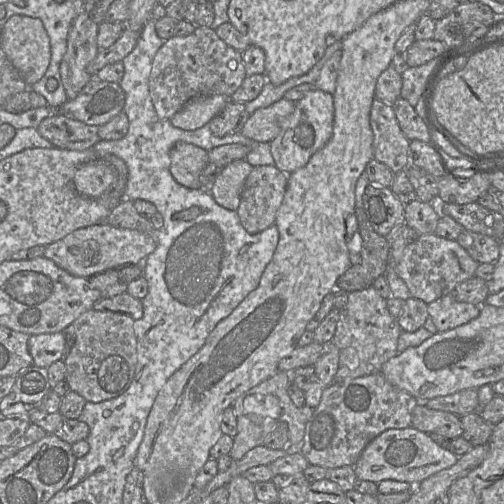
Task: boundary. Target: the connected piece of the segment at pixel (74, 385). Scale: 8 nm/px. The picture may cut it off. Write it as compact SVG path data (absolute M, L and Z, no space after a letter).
M92 308L72 322L64 334L67 338L67 352L63 358L66 365L65 380L70 390L89 402L99 403L116 398L128 389L138 360L134 319L121 312Z

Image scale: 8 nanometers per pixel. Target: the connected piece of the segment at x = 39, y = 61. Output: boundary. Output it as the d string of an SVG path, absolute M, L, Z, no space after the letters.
M11 16L2 27L2 48L29 86L45 75L51 47L49 36L39 19Z

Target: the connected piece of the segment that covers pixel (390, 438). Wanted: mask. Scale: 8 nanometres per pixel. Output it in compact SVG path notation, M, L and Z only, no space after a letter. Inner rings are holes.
M414 427L388 429L380 433L363 449L354 464L358 479L379 483L382 480L396 480L419 484L431 475L453 466L458 456L437 443L433 436Z

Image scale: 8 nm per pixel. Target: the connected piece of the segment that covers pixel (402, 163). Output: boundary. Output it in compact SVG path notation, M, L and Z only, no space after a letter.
M375 98L370 111L370 125L374 135L374 159L385 164L393 173L406 170L410 165L410 140L402 132L392 105L385 104L381 100Z

